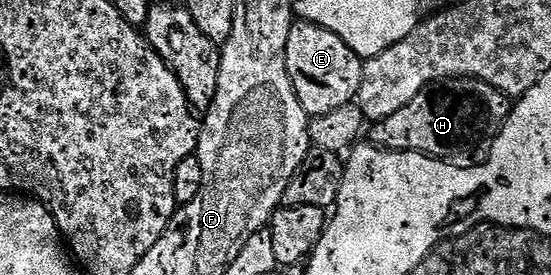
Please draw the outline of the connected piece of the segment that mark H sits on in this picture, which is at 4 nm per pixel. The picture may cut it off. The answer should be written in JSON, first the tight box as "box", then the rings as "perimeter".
{"box":[370,79,513,161],"perimeter":[[[441,79],[439,83],[431,83],[422,89],[422,93],[418,93],[414,101],[402,105],[398,113],[390,113],[390,117],[373,122],[370,127],[371,142],[386,151],[417,151],[431,155],[433,159],[452,161],[457,158],[455,155],[460,155],[463,151],[472,151],[475,147],[491,148],[492,142],[506,125],[513,106],[509,95],[494,89],[494,85],[481,79]]]}

